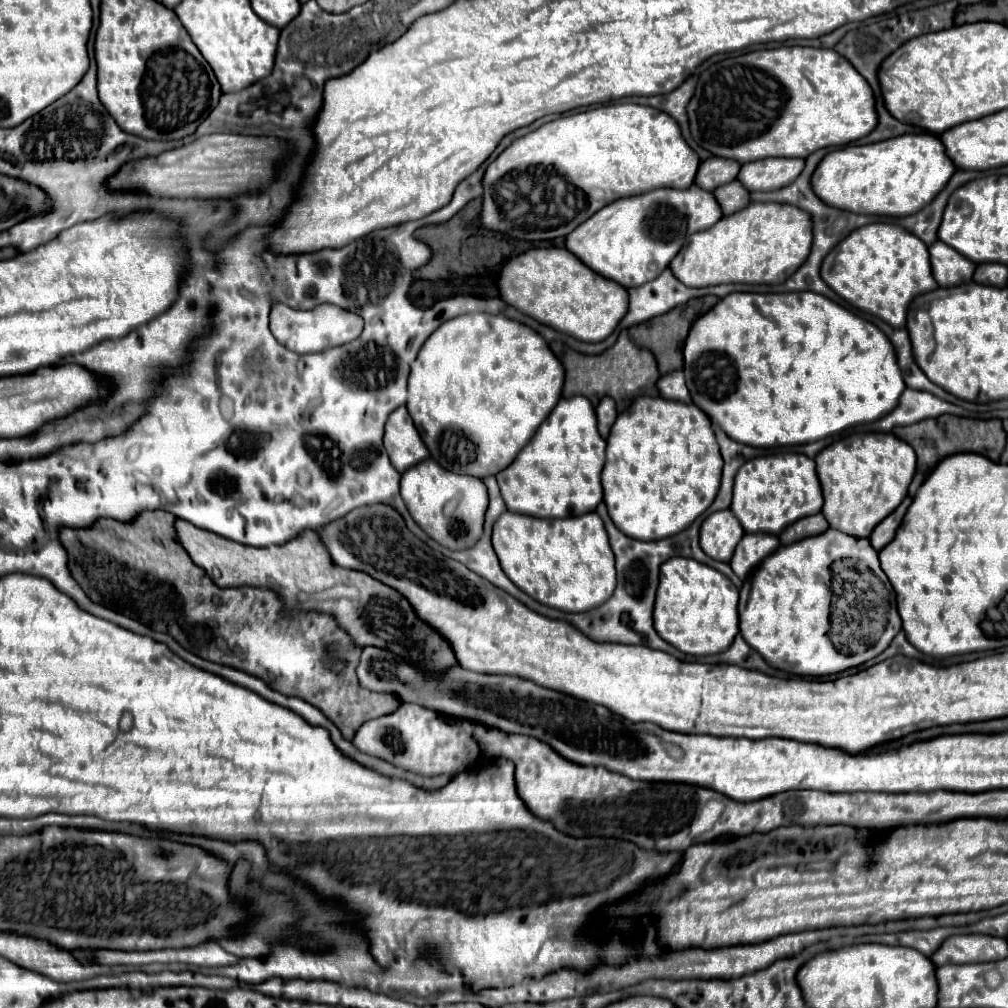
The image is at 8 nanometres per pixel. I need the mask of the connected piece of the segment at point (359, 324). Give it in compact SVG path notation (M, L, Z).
M275 304L271 310L271 332L289 350L297 354L311 354L311 352L323 352L339 344L357 340L357 336L363 332L363 320L359 318L359 314L353 314L339 306L329 306L329 304L315 306L309 312L295 312L289 306Z

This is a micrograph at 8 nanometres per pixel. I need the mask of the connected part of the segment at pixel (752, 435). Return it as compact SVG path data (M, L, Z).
M811 292L725 296L713 310L701 316L685 342L689 364L689 390L695 406L727 432L735 442L771 448L807 444L847 428L869 424L895 408L905 390L895 348L871 322L845 310L837 302Z

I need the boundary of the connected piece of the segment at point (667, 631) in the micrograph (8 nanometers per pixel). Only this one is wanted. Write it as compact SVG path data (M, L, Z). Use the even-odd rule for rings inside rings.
M675 556L661 566L661 582L657 588L653 626L665 642L673 644L685 654L719 654L729 648L735 634L739 632L737 598L739 590L727 576L697 560Z

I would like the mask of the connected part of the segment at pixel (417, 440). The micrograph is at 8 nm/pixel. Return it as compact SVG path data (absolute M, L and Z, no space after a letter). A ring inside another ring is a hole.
M405 406L397 408L385 424L385 450L399 472L429 458L427 446L423 446L423 438L415 430Z

